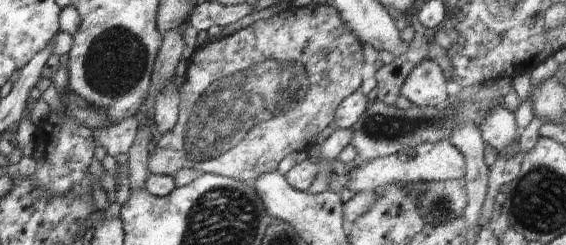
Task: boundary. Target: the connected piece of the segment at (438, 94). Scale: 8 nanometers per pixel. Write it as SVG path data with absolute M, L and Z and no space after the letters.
M424 58L407 75L401 87L401 95L414 106L438 107L449 97L446 80L440 66Z

